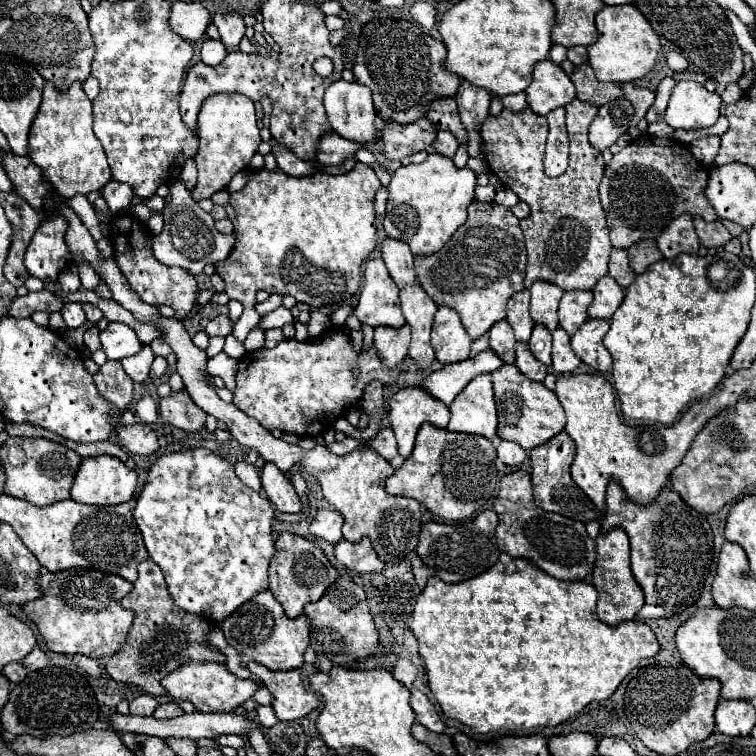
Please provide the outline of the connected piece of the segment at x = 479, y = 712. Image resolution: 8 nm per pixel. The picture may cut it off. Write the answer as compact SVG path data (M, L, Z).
M501 554L499 562L493 568L489 568L481 576L475 576L461 584L445 584L443 580L439 580L435 576L429 578L425 590L417 598L415 610L413 610L411 618L407 620L407 626L419 642L419 656L423 658L423 664L425 664L425 670L429 676L429 688L435 694L435 698L447 718L459 720L461 724L469 726L475 734L489 734L489 732L499 732L499 730L511 732L511 734L525 734L525 732L531 732L533 728L557 726L557 724L573 718L575 714L579 714L587 704L607 700L617 690L617 686L623 682L623 678L643 658L655 656L659 652L657 638L647 624L631 620L631 622L623 622L619 626L607 626L597 618L595 606L597 606L597 590L589 582L555 580L549 574L545 574L543 570L539 570L537 566L533 566L529 560L511 558L507 554Z

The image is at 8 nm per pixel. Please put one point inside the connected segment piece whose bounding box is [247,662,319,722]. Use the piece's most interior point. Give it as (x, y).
(291, 701)

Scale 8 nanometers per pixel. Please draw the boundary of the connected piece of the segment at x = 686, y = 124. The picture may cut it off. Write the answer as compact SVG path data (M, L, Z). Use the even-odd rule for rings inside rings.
M681 80L675 84L673 94L669 98L665 110L665 122L671 128L709 128L721 116L721 96L717 92L709 92L699 82Z

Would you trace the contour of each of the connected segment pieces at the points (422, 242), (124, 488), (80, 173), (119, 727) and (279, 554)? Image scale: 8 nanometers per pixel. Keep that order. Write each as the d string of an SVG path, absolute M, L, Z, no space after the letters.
M429 154L421 164L407 164L395 170L389 184L387 214L383 226L389 238L407 242L413 256L429 256L439 252L451 240L455 230L467 218L467 206L473 200L477 176L469 168L455 168L451 158Z
M115 456L83 458L83 462L79 464L79 470L75 474L75 482L71 486L71 500L81 502L81 504L93 504L93 506L123 504L123 502L133 500L135 486L137 486L137 472L129 470Z
M51 82L45 84L43 102L29 130L29 158L41 168L43 180L53 184L55 192L63 198L101 190L103 184L111 180L107 156L103 154L103 146L95 138L91 124L91 100L85 96L79 82L71 84L63 94L59 94Z
M193 712L193 714L183 714L179 718L171 720L157 720L153 716L133 716L133 714L117 714L111 716L109 726L117 732L133 732L133 734L147 734L147 736L157 736L157 738L189 738L189 740L199 740L199 738L217 738L221 734L239 734L239 732L249 732L251 728L259 726L257 722L251 722L249 718L229 712L229 714L203 714L203 712Z
M283 532L275 540L275 554L269 564L269 590L281 602L289 618L301 616L303 606L309 602L317 602L325 594L329 584L333 584L337 578L339 574L335 566L331 566L331 562L325 558L315 542L289 532Z

